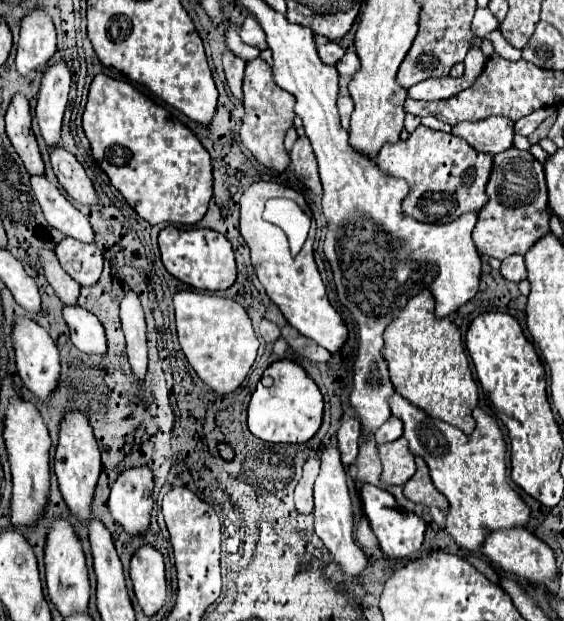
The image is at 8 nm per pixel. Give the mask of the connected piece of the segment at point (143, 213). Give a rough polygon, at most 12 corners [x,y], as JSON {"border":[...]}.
{"border":[[97,74],[93,158],[149,224],[195,224],[209,152],[123,80]]}

